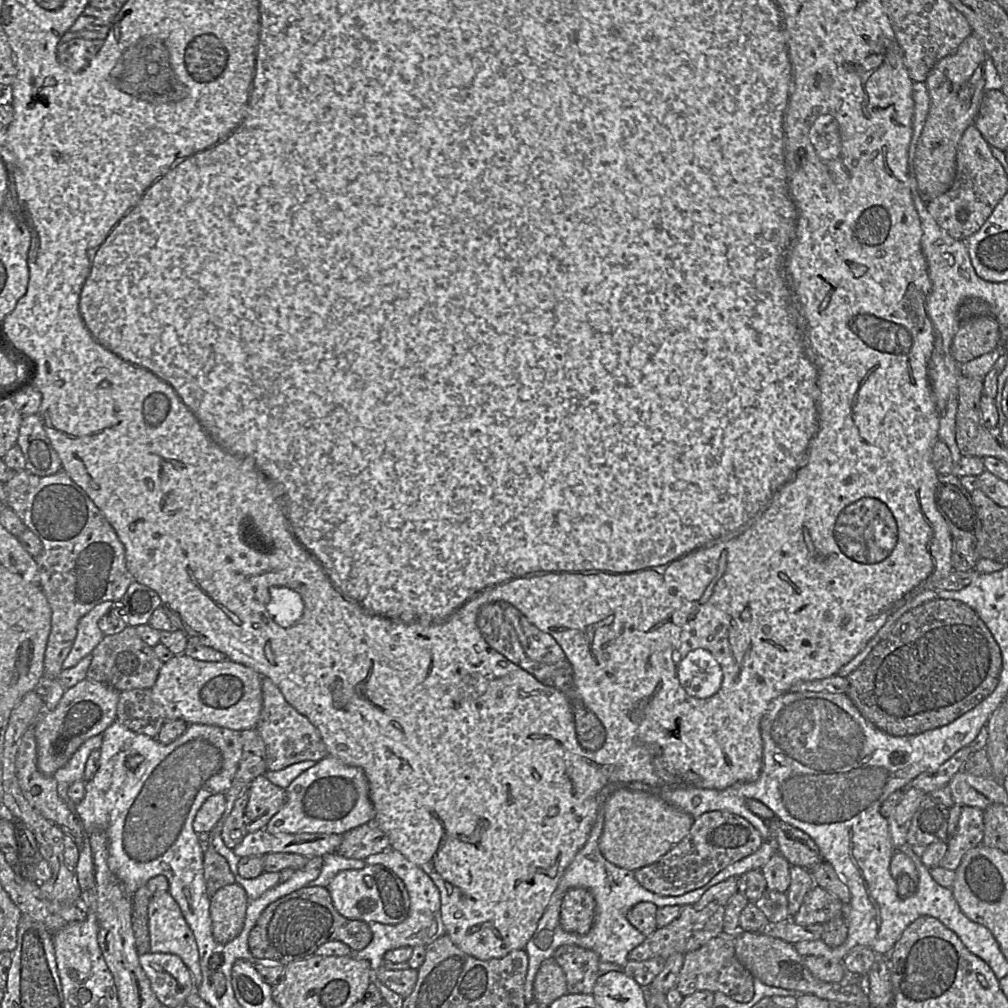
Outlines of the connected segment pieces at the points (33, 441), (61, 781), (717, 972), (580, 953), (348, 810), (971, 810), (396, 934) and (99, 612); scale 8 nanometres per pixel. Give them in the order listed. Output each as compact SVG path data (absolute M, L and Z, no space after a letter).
M37 414L23 416L16 443L25 458L25 470L45 477L59 473L62 464L48 439L42 419Z
M96 735L85 741L78 750L73 754L71 759L65 766L58 769L54 778L57 782L57 790L59 796L64 802L75 812L76 808L74 803L68 797L68 788L76 781L82 780L84 777L84 770L86 761L93 750L100 749L102 745L102 735Z
M722 932L697 950L684 954L675 988L685 997L696 991L721 992L739 1003L747 1003L755 994L753 975L739 962L735 954L736 934Z
M562 945L553 953L556 962L563 969L567 993L591 994L599 974L600 958L590 949L577 945Z
M328 756L304 771L285 789L284 806L267 823L264 830L270 834L325 833L344 834L373 821L374 808L369 796L369 784L362 769L344 764Z
M954 804L949 809L948 850L938 866L955 871L964 855L982 844L984 811L979 808Z
M392 848L377 854L372 854L364 860L367 865L379 864L391 869L402 880L410 900L409 913L401 923L395 925L381 924L378 922L367 923L373 934L371 942L364 949L352 951L350 954L355 959L368 960L375 978L375 971L382 965L384 954L387 951L404 946L412 948L417 945L427 946L446 934L446 929L441 919L439 890L428 874L419 866Z
M111 601L100 603L79 620L77 635L71 651L63 662L63 669L76 666L81 659L90 655L102 641L105 636L98 627L98 621L111 611L114 605L115 602Z

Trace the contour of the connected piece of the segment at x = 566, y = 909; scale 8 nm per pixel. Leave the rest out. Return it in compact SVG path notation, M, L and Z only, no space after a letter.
M571 888L563 896L560 907L560 925L567 932L587 933L594 920L596 902L585 888Z

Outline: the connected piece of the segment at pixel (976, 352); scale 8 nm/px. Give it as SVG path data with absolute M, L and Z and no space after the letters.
M976 316L961 321L950 351L959 363L971 361L989 353L1000 344L1000 329L992 316Z

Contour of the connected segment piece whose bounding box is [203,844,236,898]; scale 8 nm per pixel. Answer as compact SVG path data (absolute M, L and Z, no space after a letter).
M210 844L204 851L203 874L206 893L209 898L219 888L236 882L235 876L225 858L219 855Z

